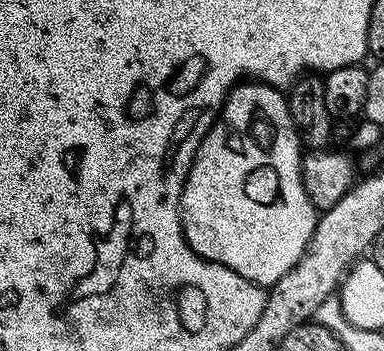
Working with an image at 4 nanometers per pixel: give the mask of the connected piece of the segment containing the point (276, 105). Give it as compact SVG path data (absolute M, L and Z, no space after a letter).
M242 83L231 89L218 120L194 152L182 192L182 229L194 253L236 271L254 285L269 287L288 275L304 255L319 219L302 182L303 152L289 103L279 90L265 83Z

